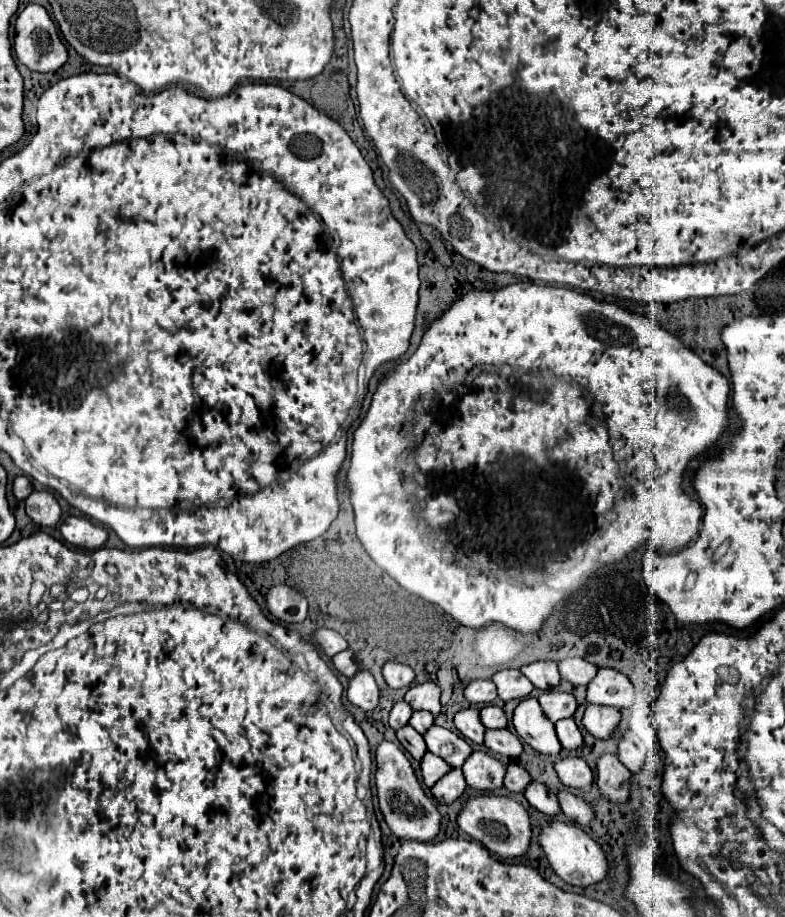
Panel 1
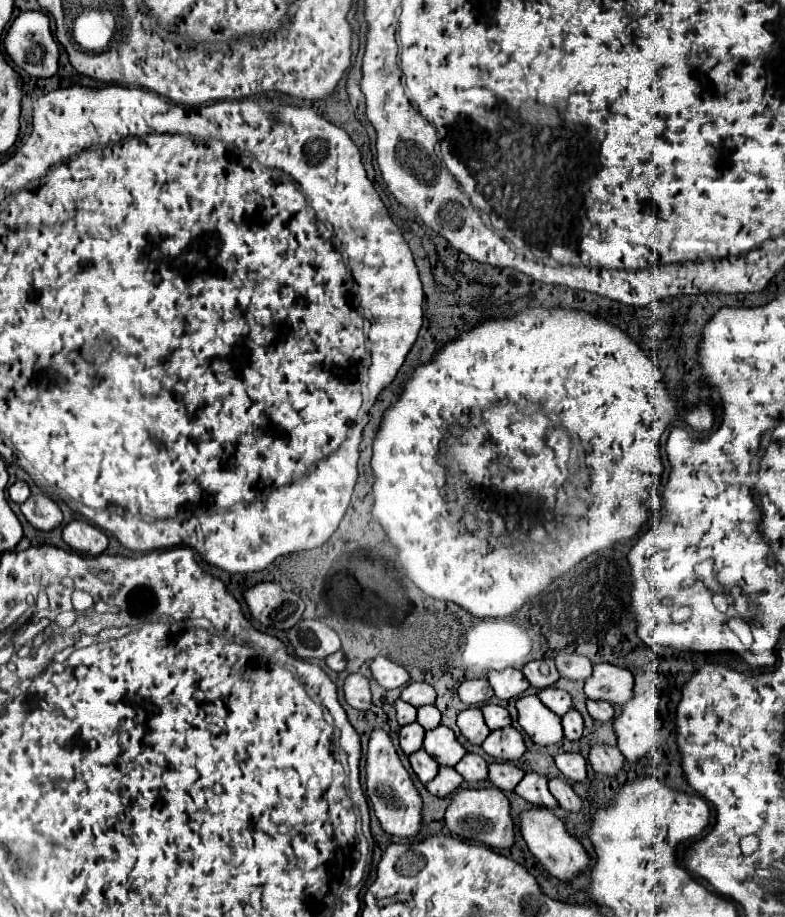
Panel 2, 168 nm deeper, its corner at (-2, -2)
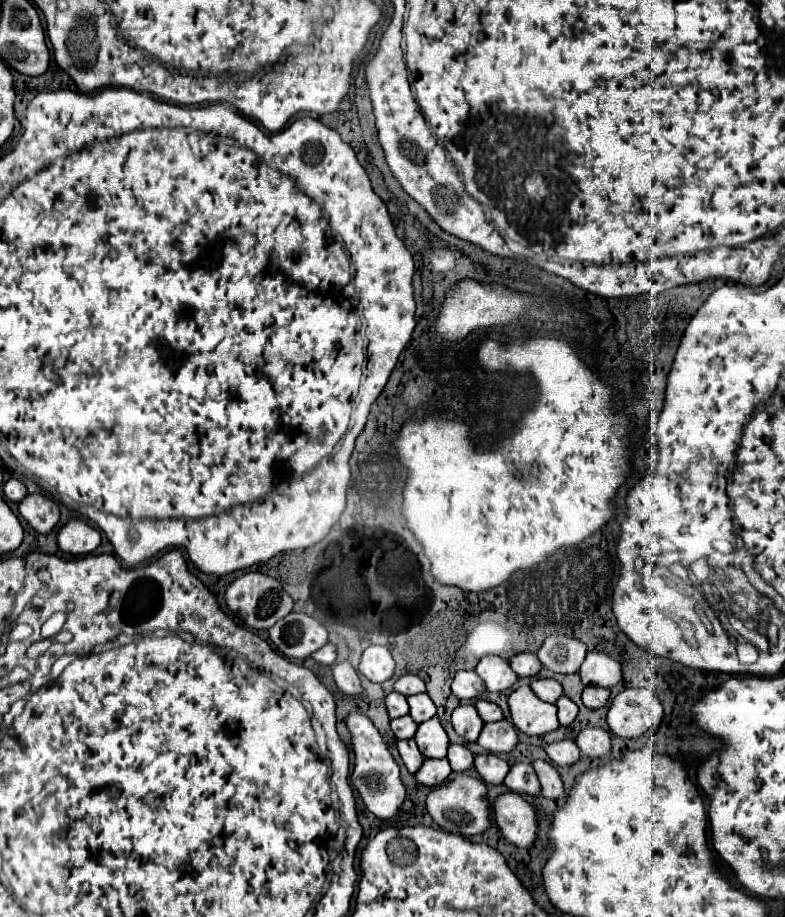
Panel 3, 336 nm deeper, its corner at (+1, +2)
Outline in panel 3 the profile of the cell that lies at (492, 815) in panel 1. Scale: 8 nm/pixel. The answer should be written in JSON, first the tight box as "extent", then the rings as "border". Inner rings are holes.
{"extent":[426,774,490,836],"border":[[[458,774],[456,778],[436,786],[426,798],[426,810],[440,828],[452,834],[474,836],[482,834],[490,826],[490,802],[486,798],[486,786],[480,778],[468,774]]]}

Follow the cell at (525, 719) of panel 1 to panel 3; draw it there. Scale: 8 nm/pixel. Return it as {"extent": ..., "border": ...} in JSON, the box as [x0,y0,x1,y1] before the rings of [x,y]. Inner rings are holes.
{"extent":[508,686,556,736],"border":[[[520,686],[508,696],[508,708],[514,726],[528,736],[542,736],[556,730],[556,706],[542,702],[530,686]]]}

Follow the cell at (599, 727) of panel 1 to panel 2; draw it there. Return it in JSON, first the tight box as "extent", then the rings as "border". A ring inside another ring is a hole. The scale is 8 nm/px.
{"extent":[587,700,613,722],"border":[[[587,700],[587,710],[589,710],[591,718],[597,720],[597,722],[609,722],[609,720],[613,720],[613,706],[609,702]]]}

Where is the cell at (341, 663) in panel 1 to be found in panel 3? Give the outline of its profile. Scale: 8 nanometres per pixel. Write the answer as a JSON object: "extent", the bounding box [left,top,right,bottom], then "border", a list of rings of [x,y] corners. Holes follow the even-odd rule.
{"extent":[310,644,336,666],"border":[[[326,644],[326,646],[322,646],[320,650],[316,650],[310,658],[314,658],[318,664],[330,666],[330,664],[334,664],[334,660],[336,660],[336,646],[334,646],[334,644]]]}

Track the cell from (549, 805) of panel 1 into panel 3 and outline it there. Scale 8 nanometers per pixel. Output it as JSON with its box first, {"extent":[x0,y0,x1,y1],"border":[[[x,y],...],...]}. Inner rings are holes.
{"extent":[504,762,540,796],"border":[[[516,762],[510,772],[504,778],[504,784],[518,794],[528,794],[528,796],[538,796],[540,794],[540,782],[536,778],[536,772],[532,764],[522,764]]]}

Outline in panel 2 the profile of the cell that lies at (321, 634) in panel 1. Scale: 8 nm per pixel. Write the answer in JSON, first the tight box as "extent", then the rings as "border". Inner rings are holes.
{"extent":[287,620,341,658],"border":[[[301,620],[287,634],[299,658],[327,658],[341,650],[341,638],[319,620]]]}

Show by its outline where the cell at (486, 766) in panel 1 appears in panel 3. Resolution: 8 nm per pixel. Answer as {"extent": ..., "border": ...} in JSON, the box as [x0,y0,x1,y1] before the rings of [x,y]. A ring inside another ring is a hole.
{"extent":[448,744,474,772],"border":[[[450,744],[448,746],[448,760],[454,772],[466,772],[468,768],[474,766],[474,754],[460,744]]]}

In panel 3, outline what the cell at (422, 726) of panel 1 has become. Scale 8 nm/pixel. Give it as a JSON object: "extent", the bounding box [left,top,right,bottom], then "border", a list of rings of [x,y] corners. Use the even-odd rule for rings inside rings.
{"extent":[408,692,436,724],"border":[[[424,692],[422,694],[416,694],[416,696],[410,696],[408,698],[408,704],[410,704],[410,716],[418,724],[436,716],[436,706],[430,700],[430,696],[424,694]]]}

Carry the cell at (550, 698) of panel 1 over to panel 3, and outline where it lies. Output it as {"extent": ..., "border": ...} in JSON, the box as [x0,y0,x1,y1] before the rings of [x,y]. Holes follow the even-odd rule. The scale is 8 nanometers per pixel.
{"extent":[530,678,564,704],"border":[[[538,678],[538,680],[534,680],[534,682],[530,684],[530,688],[534,690],[534,694],[536,694],[540,700],[550,702],[550,704],[554,704],[556,698],[564,694],[560,682],[550,680],[550,678]]]}

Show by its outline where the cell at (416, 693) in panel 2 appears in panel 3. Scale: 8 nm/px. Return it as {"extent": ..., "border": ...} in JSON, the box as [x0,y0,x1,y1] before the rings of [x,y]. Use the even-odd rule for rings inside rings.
{"extent":[394,674,426,696],"border":[[[404,674],[404,676],[400,676],[400,678],[394,682],[394,688],[396,688],[396,692],[400,692],[400,694],[404,694],[404,696],[426,692],[424,682],[422,682],[416,674]]]}

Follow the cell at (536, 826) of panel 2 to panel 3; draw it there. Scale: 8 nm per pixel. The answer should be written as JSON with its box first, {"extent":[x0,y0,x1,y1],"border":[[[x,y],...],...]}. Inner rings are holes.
{"extent":[492,792,538,848],"border":[[[516,792],[500,794],[492,802],[492,812],[496,826],[510,844],[520,848],[530,848],[534,844],[538,832],[536,812],[532,804],[526,802],[520,794]]]}

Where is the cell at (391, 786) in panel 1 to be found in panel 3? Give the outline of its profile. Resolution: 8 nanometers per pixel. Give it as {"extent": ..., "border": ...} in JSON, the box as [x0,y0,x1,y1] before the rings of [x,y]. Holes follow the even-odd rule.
{"extent":[346,710,406,820],"border":[[[354,710],[346,716],[346,726],[352,734],[352,750],[354,750],[354,770],[352,770],[352,784],[358,790],[364,806],[382,820],[390,820],[398,814],[404,798],[406,798],[406,788],[400,780],[400,768],[394,762],[388,746],[384,744],[380,732],[376,730],[376,726],[372,724],[372,720],[368,716],[364,716],[362,712]]]}

